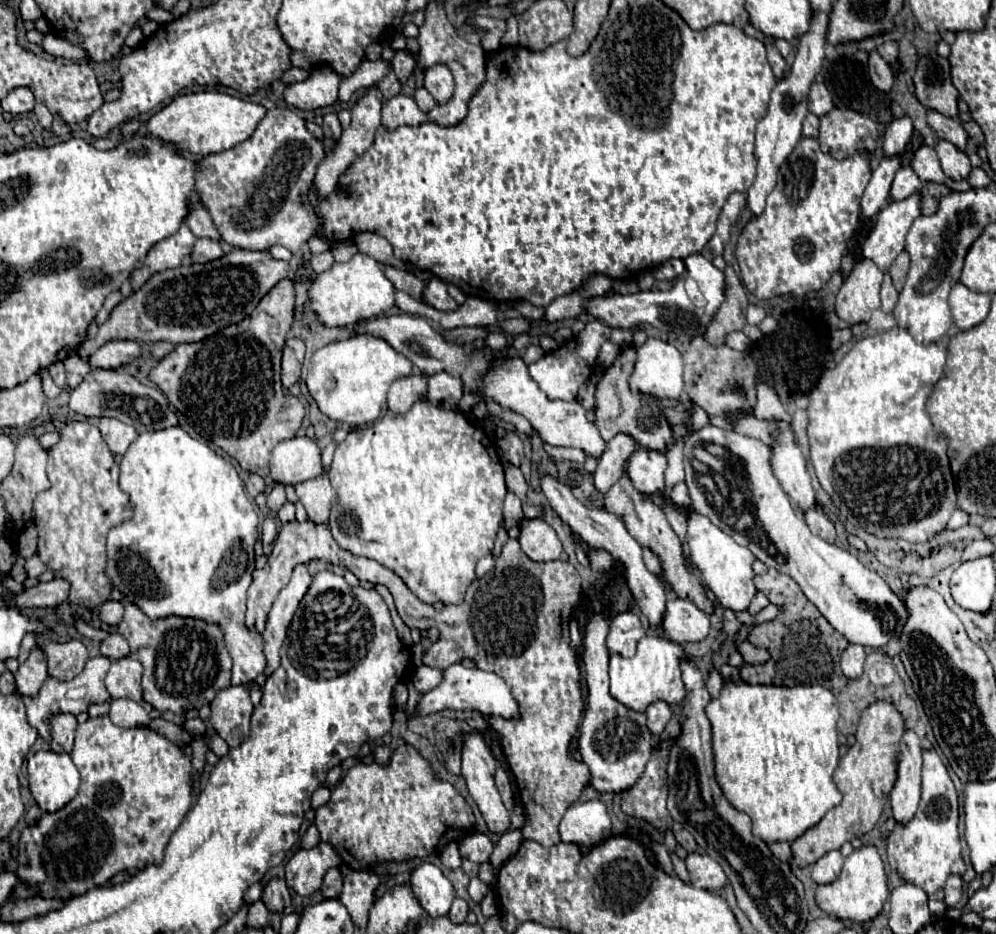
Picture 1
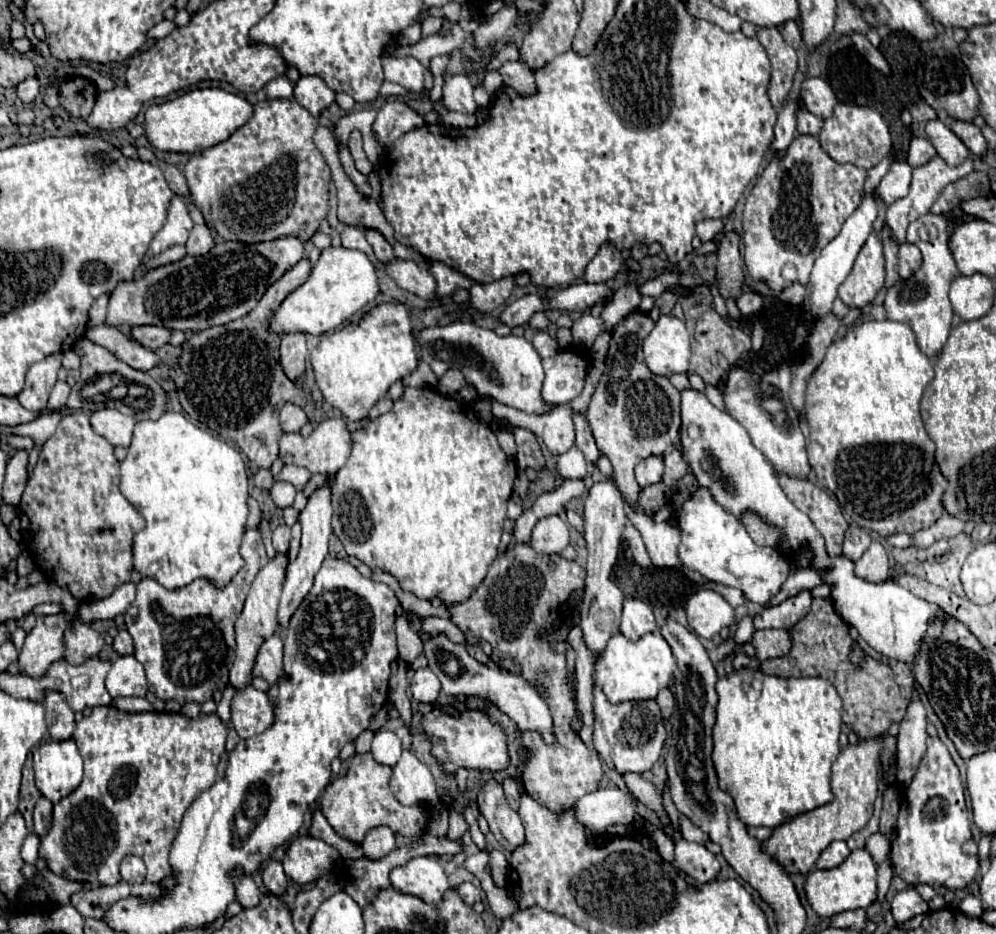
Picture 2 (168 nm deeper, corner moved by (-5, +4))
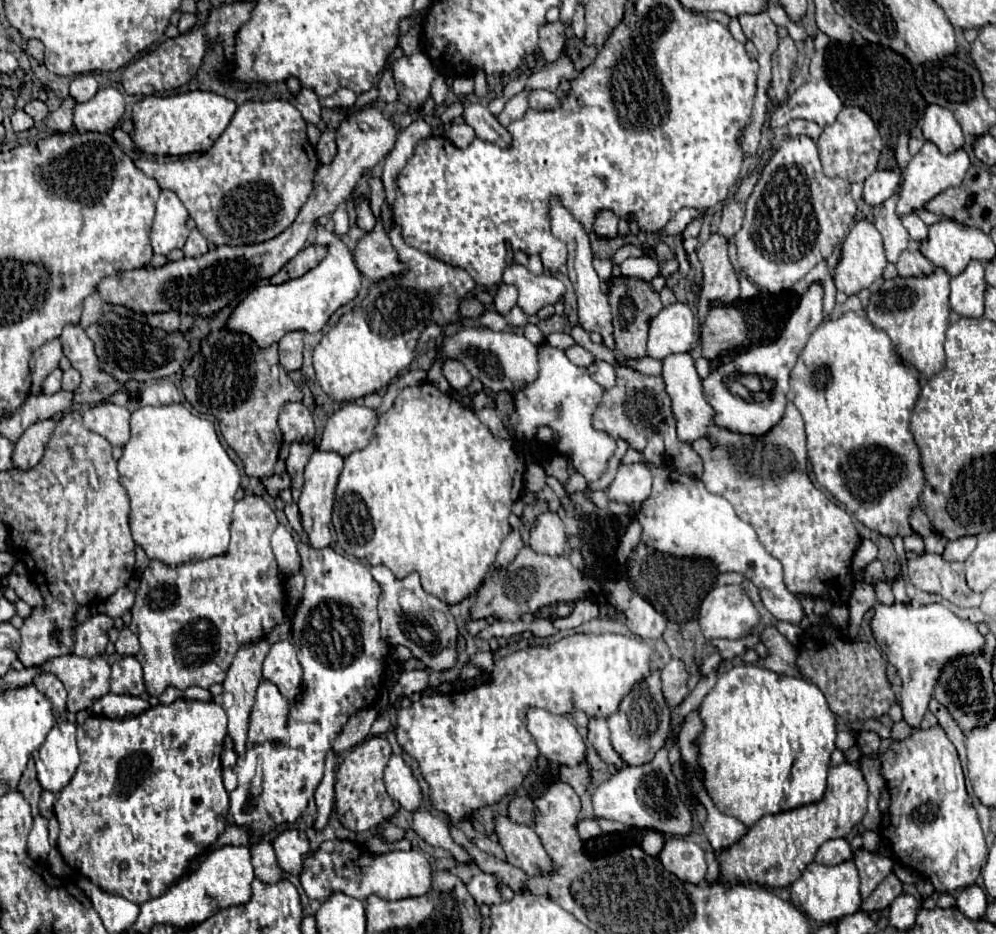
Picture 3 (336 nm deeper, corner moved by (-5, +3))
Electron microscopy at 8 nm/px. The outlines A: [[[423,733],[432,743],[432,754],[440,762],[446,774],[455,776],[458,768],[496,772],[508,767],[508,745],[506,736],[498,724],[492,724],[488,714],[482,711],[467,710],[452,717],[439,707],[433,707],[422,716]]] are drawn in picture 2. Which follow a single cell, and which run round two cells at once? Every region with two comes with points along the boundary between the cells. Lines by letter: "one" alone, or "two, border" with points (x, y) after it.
A: one

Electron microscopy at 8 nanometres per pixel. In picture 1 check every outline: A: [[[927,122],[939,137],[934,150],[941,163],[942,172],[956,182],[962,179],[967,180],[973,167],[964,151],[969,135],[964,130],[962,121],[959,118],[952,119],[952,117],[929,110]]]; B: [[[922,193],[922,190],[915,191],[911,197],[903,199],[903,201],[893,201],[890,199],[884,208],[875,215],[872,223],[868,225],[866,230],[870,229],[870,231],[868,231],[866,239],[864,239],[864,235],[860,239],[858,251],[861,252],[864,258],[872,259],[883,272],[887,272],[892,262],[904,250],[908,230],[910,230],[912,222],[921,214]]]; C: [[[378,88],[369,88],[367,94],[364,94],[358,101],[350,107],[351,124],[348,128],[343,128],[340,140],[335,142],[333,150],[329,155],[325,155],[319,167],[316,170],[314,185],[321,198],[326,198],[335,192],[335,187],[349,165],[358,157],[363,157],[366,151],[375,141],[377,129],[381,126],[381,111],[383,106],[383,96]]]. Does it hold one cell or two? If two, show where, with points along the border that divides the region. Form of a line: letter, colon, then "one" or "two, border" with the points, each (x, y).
A: two, border (939, 139), (949, 140), (963, 151)
B: one
C: one

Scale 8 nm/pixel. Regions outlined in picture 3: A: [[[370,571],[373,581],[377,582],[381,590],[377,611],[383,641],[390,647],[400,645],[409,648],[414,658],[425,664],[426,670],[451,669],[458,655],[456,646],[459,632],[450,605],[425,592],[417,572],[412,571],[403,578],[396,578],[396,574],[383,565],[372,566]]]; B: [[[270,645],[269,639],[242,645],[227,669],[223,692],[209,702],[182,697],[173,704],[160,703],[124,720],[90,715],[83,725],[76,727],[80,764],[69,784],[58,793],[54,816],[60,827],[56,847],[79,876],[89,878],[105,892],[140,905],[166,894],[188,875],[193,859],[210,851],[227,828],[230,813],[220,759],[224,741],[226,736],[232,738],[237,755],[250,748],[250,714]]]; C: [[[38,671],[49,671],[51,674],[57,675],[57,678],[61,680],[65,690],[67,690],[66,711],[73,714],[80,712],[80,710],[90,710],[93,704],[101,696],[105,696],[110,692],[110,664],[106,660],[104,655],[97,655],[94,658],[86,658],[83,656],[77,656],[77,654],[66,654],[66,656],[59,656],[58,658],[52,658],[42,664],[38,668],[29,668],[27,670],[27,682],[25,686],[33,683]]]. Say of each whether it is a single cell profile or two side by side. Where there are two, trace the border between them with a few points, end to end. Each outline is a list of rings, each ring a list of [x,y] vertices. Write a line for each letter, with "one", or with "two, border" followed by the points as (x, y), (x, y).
A: one
B: two, border (212, 700), (222, 708), (227, 716), (226, 729), (228, 735)
C: one

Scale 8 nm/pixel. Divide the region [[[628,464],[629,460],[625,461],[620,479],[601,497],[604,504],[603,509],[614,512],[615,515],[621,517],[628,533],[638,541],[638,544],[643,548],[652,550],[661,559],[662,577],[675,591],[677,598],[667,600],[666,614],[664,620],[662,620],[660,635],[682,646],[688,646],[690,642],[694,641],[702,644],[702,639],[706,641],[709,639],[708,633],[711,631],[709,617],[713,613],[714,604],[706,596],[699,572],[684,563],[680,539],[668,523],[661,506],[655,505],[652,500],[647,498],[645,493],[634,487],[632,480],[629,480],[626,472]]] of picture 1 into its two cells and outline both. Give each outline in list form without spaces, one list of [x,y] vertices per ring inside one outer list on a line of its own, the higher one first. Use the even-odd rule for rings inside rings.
[[[629,460],[625,461],[620,479],[601,497],[604,504],[603,509],[606,509],[608,512],[614,512],[615,515],[621,517],[624,521],[624,526],[628,529],[628,533],[638,541],[638,544],[643,548],[652,550],[653,553],[656,553],[660,557],[663,570],[662,577],[665,578],[665,581],[675,591],[677,598],[693,601],[710,616],[713,613],[714,604],[706,596],[707,594],[703,588],[699,572],[684,563],[680,539],[674,533],[670,523],[668,523],[661,506],[655,505],[652,500],[647,498],[645,493],[638,491],[634,487],[632,480],[629,480],[626,472],[628,464]]]
[[[681,598],[667,600],[660,635],[682,646],[688,646],[694,641],[702,644],[702,639],[706,641],[709,639],[708,633],[711,631],[709,617],[693,601]]]

